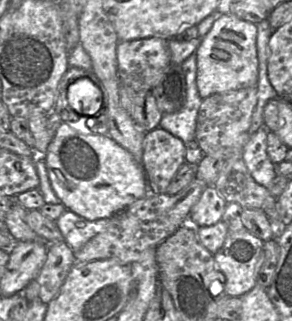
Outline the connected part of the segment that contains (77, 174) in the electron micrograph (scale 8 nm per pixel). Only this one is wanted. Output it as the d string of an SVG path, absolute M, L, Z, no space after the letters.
M61 122L46 154L50 183L66 209L89 220L110 218L149 192L141 164L108 135L80 132L79 122Z

